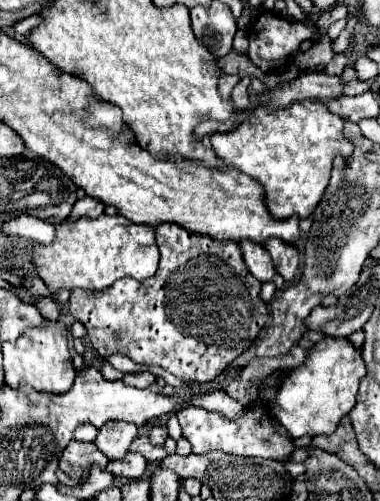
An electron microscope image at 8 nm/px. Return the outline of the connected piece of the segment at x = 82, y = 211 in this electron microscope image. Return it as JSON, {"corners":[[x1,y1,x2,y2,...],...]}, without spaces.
{"corners":[[82,197,76,201,70,217,66,221,76,221,76,217,98,217,104,211,104,203,94,197]]}

